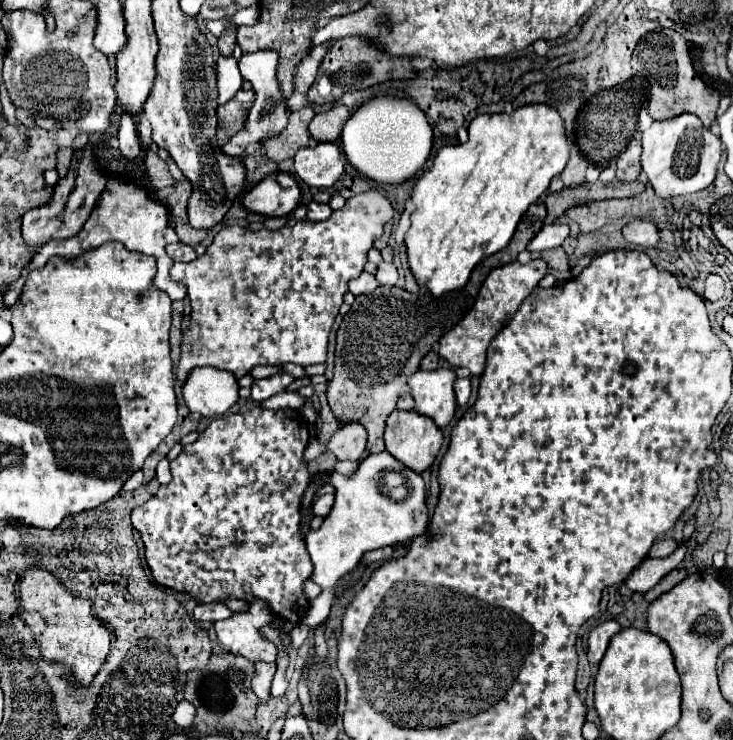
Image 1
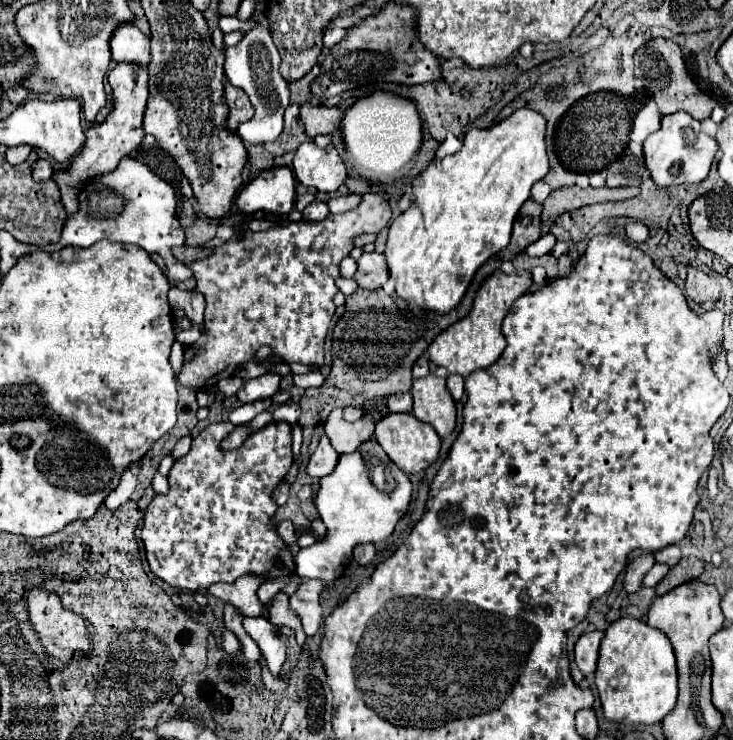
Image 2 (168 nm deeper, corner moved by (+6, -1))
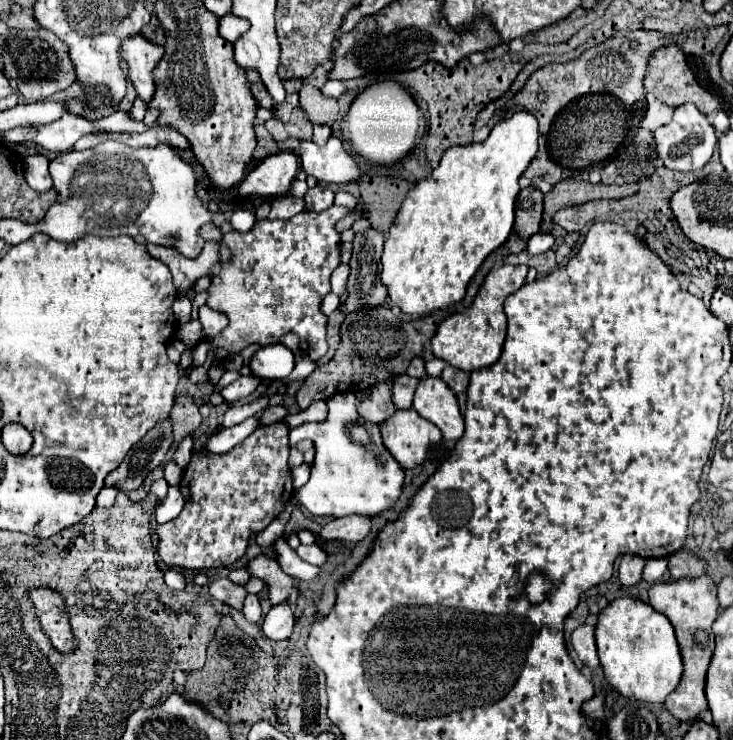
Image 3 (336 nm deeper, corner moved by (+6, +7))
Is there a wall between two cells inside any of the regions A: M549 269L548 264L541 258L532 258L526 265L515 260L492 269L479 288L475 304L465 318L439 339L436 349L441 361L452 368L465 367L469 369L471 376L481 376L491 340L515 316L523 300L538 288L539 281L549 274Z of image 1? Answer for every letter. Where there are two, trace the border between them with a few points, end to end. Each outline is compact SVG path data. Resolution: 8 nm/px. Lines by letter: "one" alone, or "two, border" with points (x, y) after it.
A: one

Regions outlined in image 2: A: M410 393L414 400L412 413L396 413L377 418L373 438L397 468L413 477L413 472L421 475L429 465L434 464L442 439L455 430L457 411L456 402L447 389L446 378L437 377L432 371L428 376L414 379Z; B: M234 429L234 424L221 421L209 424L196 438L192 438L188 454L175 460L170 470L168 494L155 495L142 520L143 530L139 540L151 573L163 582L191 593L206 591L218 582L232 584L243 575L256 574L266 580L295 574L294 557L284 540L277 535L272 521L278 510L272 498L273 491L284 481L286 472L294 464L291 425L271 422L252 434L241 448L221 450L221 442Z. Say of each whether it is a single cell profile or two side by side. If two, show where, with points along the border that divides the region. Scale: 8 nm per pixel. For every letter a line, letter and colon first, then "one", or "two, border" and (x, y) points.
A: two, border (412, 412), (420, 421), (426, 422), (441, 439)
B: one

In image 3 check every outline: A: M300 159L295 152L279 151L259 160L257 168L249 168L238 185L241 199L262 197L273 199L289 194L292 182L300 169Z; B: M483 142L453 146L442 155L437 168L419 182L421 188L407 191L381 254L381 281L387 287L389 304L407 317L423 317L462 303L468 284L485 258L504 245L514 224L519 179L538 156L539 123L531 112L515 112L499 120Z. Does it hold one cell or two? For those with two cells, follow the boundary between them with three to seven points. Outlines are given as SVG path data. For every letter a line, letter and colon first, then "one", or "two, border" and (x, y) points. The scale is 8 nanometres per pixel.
A: one
B: one

